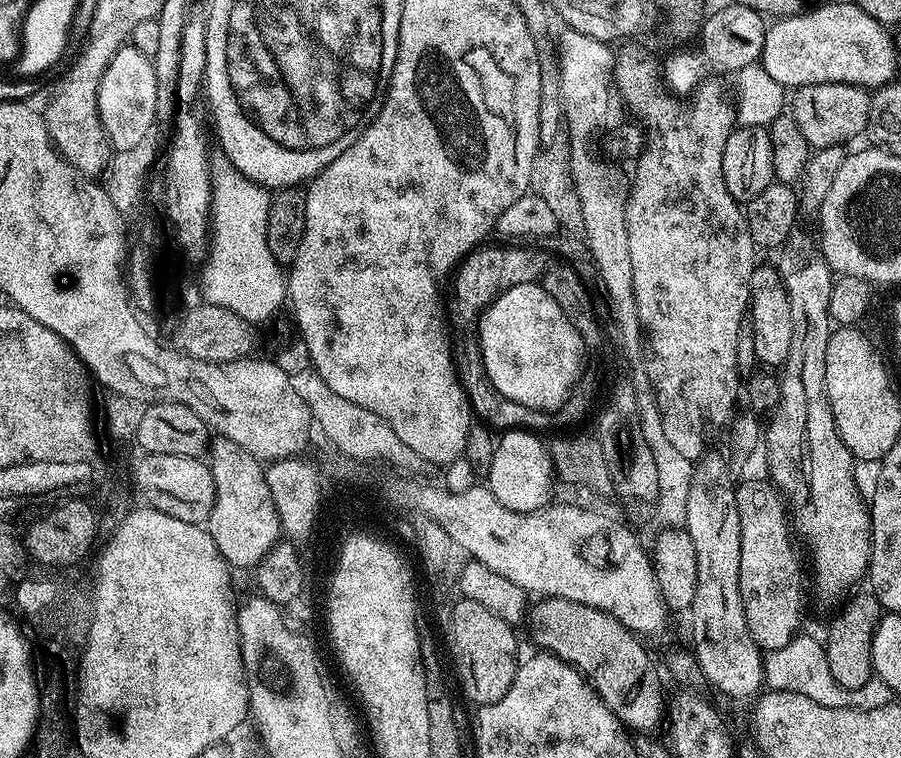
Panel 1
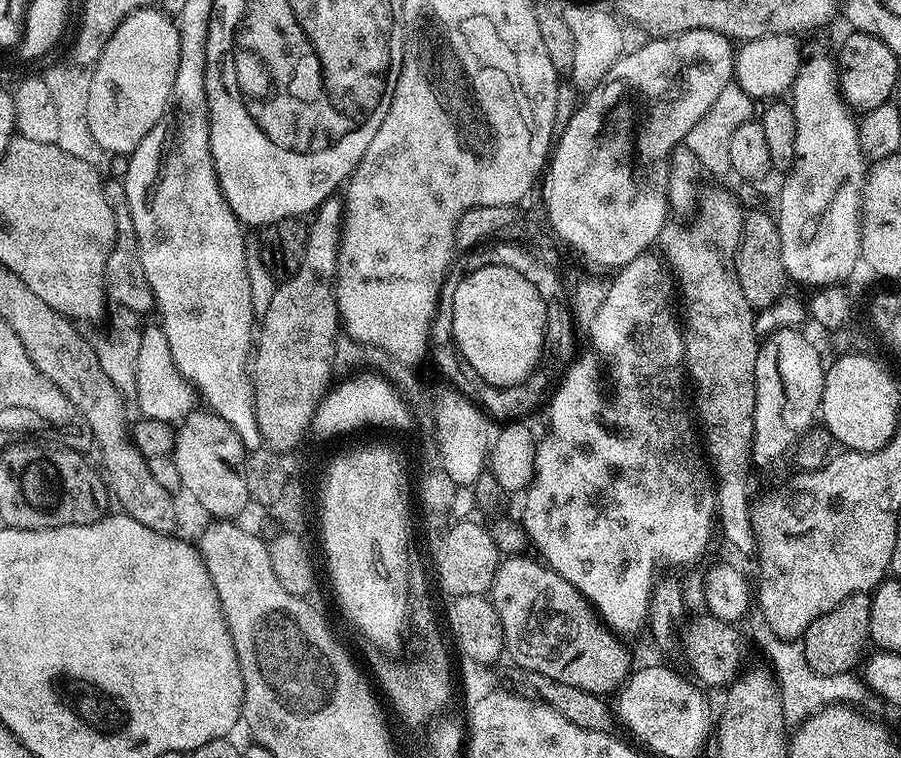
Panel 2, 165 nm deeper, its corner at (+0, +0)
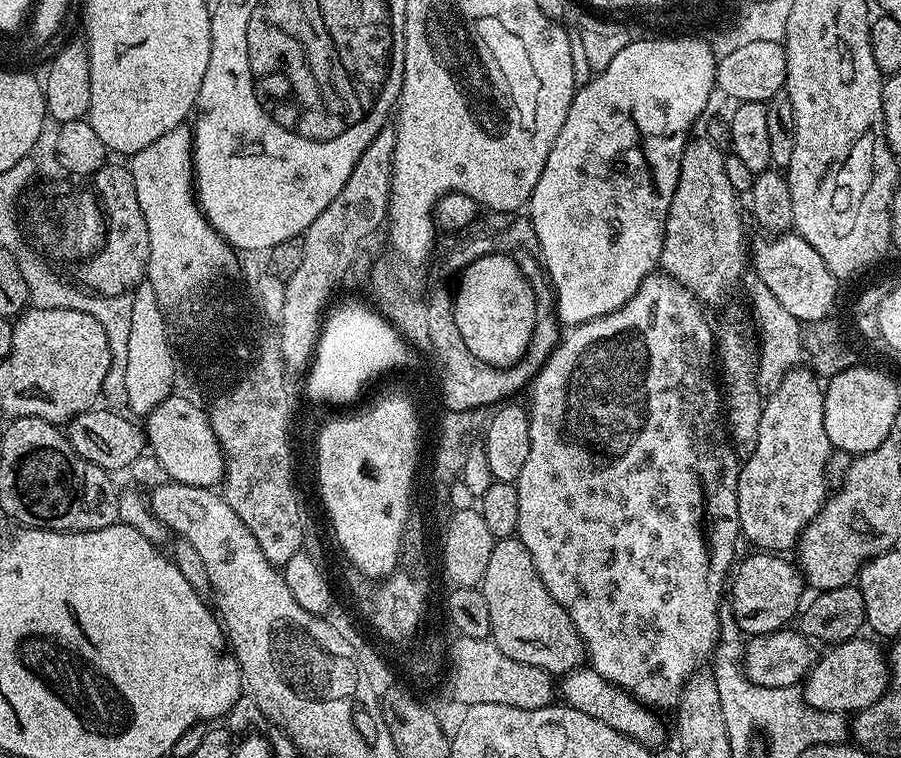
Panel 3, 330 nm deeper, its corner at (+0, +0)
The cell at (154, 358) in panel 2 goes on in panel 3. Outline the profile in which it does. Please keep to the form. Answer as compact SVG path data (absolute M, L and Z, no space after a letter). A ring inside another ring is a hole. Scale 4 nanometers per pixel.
M145 280L132 292L133 313L130 320L129 349L126 356L126 394L129 411L135 417L147 417L174 390L175 364L165 318L156 293Z

